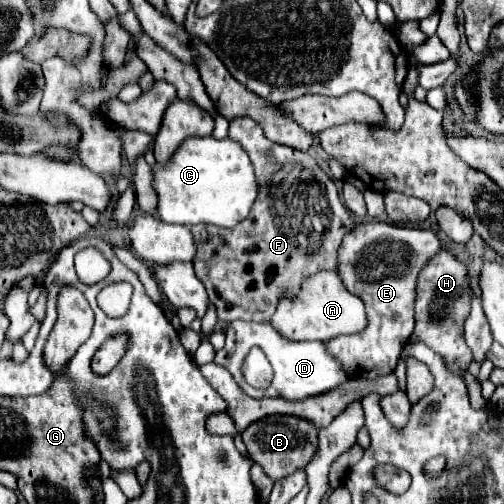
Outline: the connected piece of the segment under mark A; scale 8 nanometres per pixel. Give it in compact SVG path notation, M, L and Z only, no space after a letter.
M319 272L313 278L305 280L303 290L297 298L283 298L279 302L277 312L271 318L271 324L281 336L289 340L327 342L343 334L359 334L361 330L365 330L365 324L369 322L365 304L359 300L359 296L351 294L335 272Z

